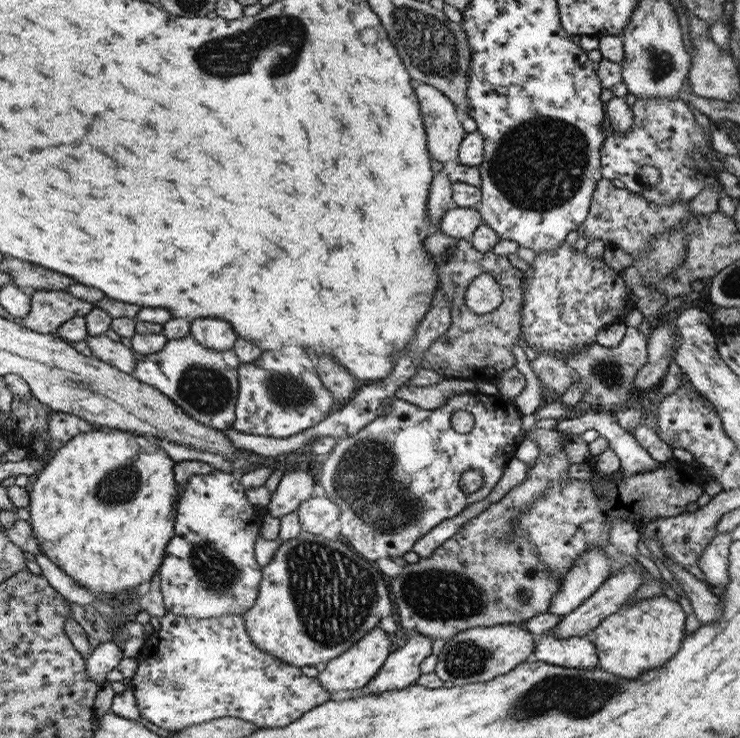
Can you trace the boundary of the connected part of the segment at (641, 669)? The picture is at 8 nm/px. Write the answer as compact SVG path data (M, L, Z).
M664 593L662 596L646 598L636 604L624 604L618 612L606 616L596 628L593 629L596 639L594 644L599 658L599 668L602 671L626 678L636 680L646 672L654 671L665 666L666 662L680 650L684 640L686 628L686 613L678 602L670 600Z

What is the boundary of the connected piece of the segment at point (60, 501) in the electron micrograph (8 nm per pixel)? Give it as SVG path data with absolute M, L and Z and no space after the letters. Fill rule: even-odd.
M99 428L94 432L84 432L78 434L74 439L66 442L64 446L56 450L53 457L45 464L44 469L37 474L36 481L33 483L32 492L29 493L30 504L30 524L34 530L34 535L38 540L38 545L42 549L42 555L50 558L56 566L60 567L66 575L76 579L80 585L86 587L90 592L97 591L97 594L118 594L120 592L132 592L137 590L143 582L152 580L154 573L158 572L162 564L166 545L170 538L174 536L174 500L176 500L176 482L174 482L174 460L169 458L166 450L158 445L156 439L146 435L138 436L131 432L111 428Z

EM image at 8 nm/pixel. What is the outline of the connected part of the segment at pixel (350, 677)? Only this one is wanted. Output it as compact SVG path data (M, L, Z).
M379 626L370 630L364 638L353 644L346 652L330 659L330 662L320 667L320 674L317 677L320 684L326 688L328 693L340 692L340 690L356 690L362 688L378 674L384 661L390 655L392 640L390 636Z

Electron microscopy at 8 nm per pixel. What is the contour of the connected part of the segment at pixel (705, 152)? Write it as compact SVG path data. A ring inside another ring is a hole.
M638 97L631 110L634 124L628 131L620 134L608 127L605 129L606 135L600 147L602 178L621 180L624 182L624 189L660 206L689 202L709 187L716 191L723 190L718 179L720 170L712 166L712 142L694 119L688 103L678 98ZM644 166L654 166L656 176L659 169L660 182L652 184L650 180L646 180L646 172L640 172Z

